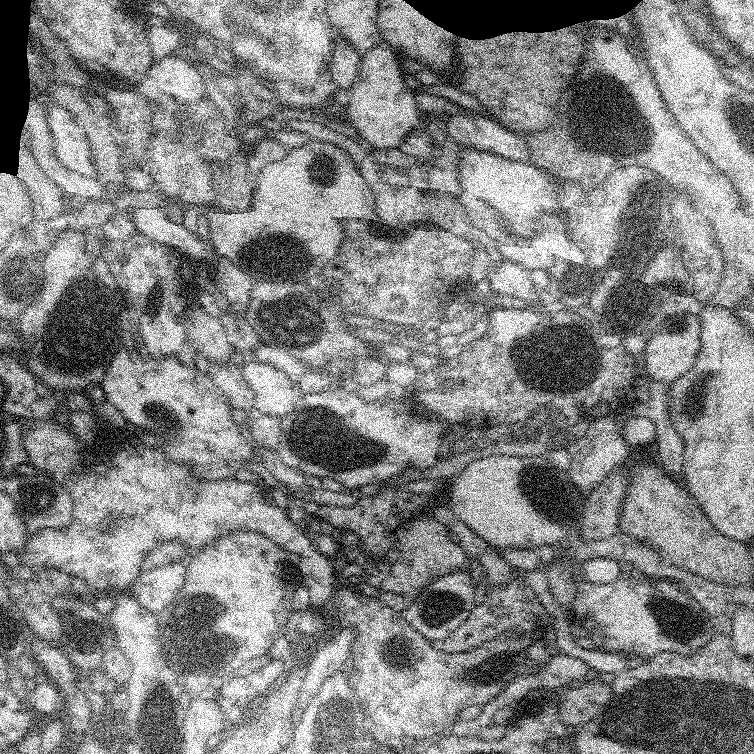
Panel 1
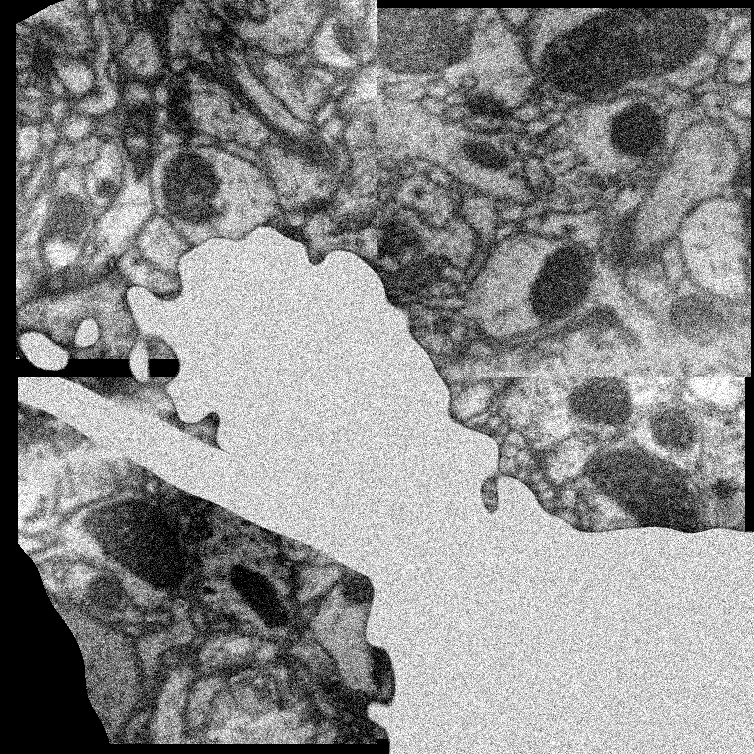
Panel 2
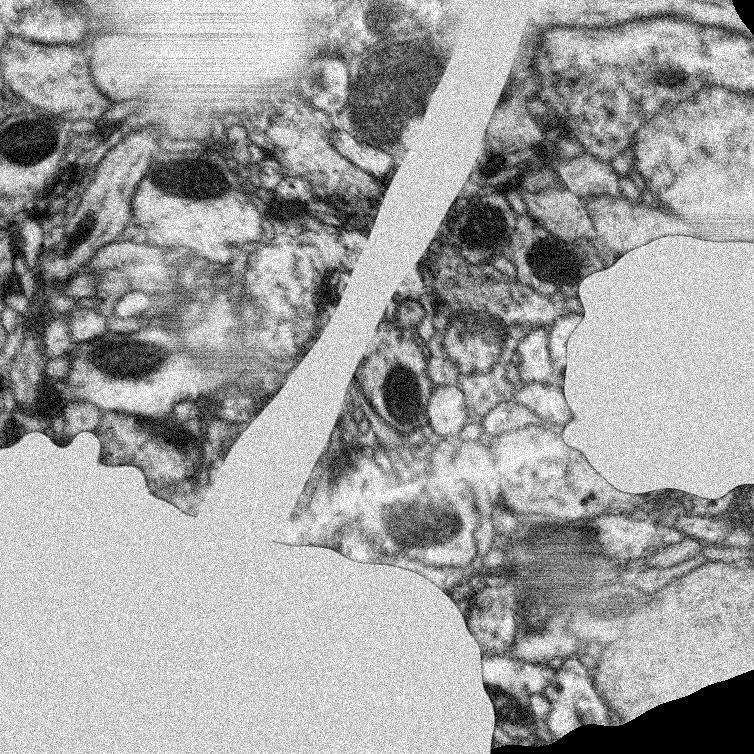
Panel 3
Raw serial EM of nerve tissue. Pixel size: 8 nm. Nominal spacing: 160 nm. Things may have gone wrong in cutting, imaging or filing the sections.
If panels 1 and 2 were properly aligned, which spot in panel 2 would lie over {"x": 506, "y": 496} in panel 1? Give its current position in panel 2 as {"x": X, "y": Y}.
{"x": 512, "y": 310}

